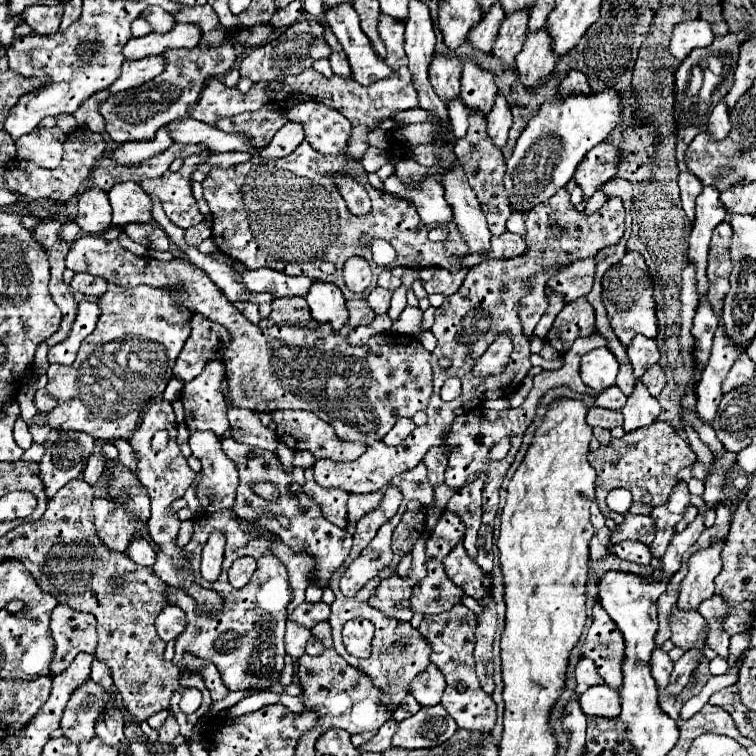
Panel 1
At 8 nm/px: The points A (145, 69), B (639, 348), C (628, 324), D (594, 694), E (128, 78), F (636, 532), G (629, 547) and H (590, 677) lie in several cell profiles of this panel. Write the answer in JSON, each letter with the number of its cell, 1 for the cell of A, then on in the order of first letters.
{"A":1,"B":2,"C":3,"D":4,"E":1,"F":5,"G":6,"H":7}

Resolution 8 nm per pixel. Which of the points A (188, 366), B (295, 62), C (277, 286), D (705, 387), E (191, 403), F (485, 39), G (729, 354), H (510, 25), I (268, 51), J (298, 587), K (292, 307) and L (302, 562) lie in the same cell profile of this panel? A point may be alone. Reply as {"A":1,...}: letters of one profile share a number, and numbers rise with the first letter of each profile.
{"A":1,"B":2,"C":3,"D":4,"E":5,"F":6,"G":4,"H":7,"I":2,"J":8,"K":9,"L":8}

